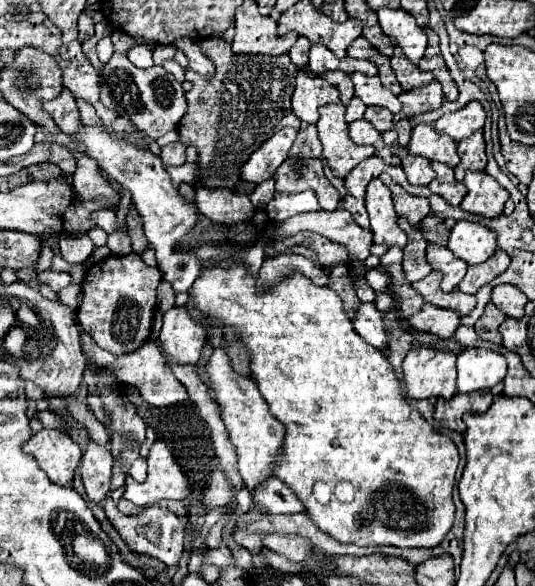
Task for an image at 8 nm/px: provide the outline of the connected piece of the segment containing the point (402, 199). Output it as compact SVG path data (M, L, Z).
M381 174L379 176L393 192L393 202L395 202L395 212L399 216L407 216L407 220L417 226L427 214L429 214L429 200L421 198L421 196L411 196L409 192L405 192L401 186L397 186L389 174Z

